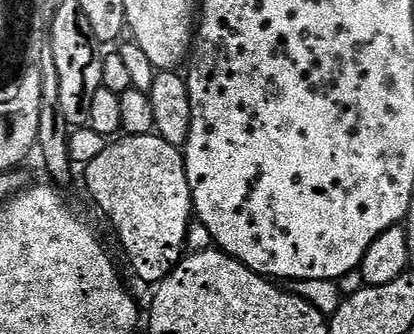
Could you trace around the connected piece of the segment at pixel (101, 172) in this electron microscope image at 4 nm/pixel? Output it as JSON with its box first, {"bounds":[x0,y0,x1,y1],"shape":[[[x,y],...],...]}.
{"bounds":[83,135,194,285],"shape":[[[124,135],[109,142],[108,147],[98,158],[83,168],[84,183],[92,194],[92,199],[104,210],[106,218],[112,222],[120,247],[132,266],[132,271],[144,283],[159,285],[172,272],[186,254],[188,228],[194,222],[194,208],[190,181],[184,168],[184,152],[170,145],[162,136]]]}

